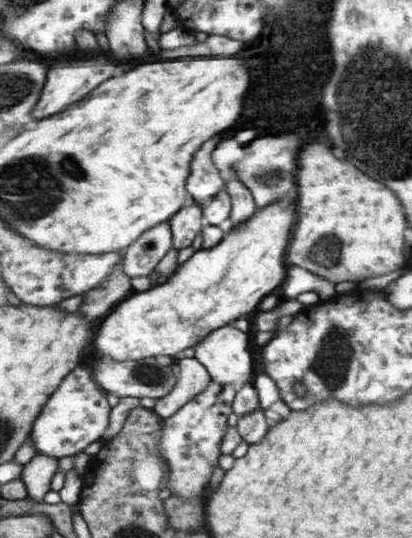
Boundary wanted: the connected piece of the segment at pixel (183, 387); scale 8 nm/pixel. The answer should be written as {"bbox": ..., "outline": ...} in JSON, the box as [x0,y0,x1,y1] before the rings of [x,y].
{"bbox":[154,353,212,419],"outline":[[[191,353],[178,358],[180,379],[173,390],[156,400],[154,411],[164,419],[172,417],[198,394],[201,394],[212,381],[208,368]]]}

